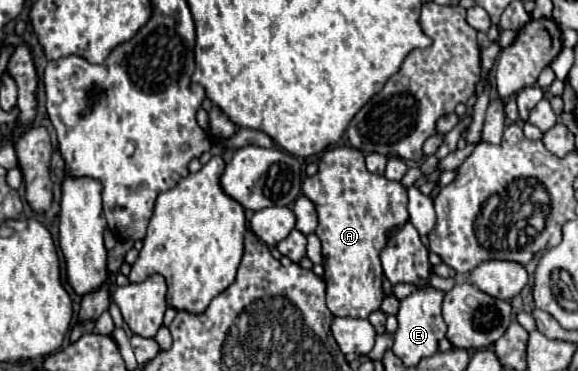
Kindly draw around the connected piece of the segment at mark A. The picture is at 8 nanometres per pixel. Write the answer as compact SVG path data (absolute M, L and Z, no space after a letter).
M335 147L327 149L319 161L319 171L313 177L305 177L301 193L315 203L319 225L315 235L323 245L323 267L327 283L327 307L335 317L357 317L367 319L373 311L379 309L383 301L381 281L383 269L379 261L381 249L389 243L391 231L403 227L409 221L407 213L407 187L399 181L389 181L385 175L369 173L359 149L353 147Z

